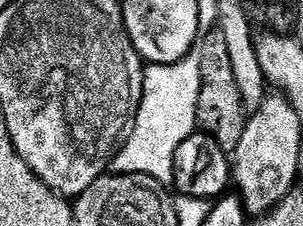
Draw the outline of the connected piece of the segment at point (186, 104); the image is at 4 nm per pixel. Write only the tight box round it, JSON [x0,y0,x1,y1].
[110,51,201,185]

